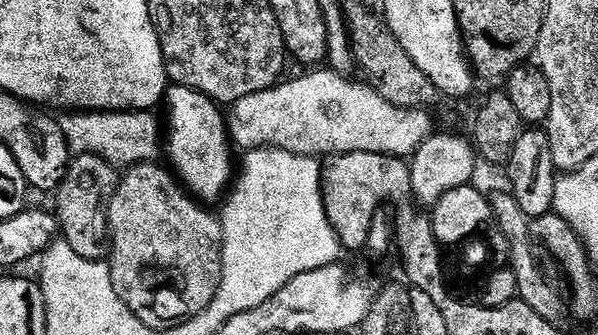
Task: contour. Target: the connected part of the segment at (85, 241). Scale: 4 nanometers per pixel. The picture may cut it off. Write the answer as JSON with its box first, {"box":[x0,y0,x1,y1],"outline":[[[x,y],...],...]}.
{"box":[59,152,121,262],"outline":[[[84,152],[83,161],[74,160],[70,164],[67,173],[68,180],[82,181],[75,184],[65,195],[59,205],[59,223],[66,237],[66,244],[75,250],[79,256],[93,262],[102,260],[107,253],[108,214],[105,208],[105,199],[101,197],[101,191],[105,187],[115,189],[121,182],[120,174],[109,161],[102,159],[100,155]]]}

